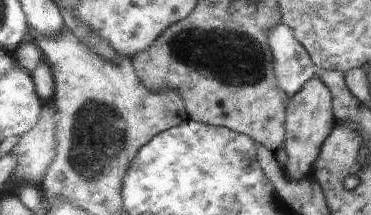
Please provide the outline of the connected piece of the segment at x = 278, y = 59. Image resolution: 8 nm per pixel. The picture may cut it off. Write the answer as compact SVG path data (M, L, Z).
M280 23L270 28L269 44L274 56L278 88L282 88L286 94L288 106L290 98L313 79L317 69L309 52L297 41L296 34L289 25Z

